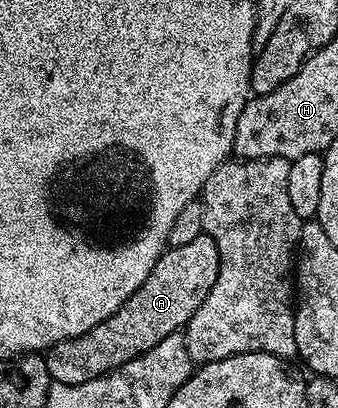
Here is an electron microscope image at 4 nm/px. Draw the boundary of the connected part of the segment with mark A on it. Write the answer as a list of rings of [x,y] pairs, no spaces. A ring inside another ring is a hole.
[[[202,232],[190,243],[165,249],[158,263],[154,263],[154,271],[150,271],[146,283],[142,283],[142,287],[138,287],[138,291],[134,291],[134,295],[130,295],[130,299],[126,299],[126,303],[122,303],[122,307],[118,307],[118,311],[114,311],[110,319],[102,319],[98,327],[90,327],[90,331],[62,343],[54,343],[48,348],[43,358],[53,382],[58,385],[81,385],[90,379],[98,379],[122,367],[122,363],[130,363],[130,359],[150,351],[150,347],[162,343],[166,335],[180,333],[194,315],[194,311],[202,307],[202,299],[210,295],[210,287],[214,287],[214,279],[218,279],[219,266],[218,247],[206,232]]]

